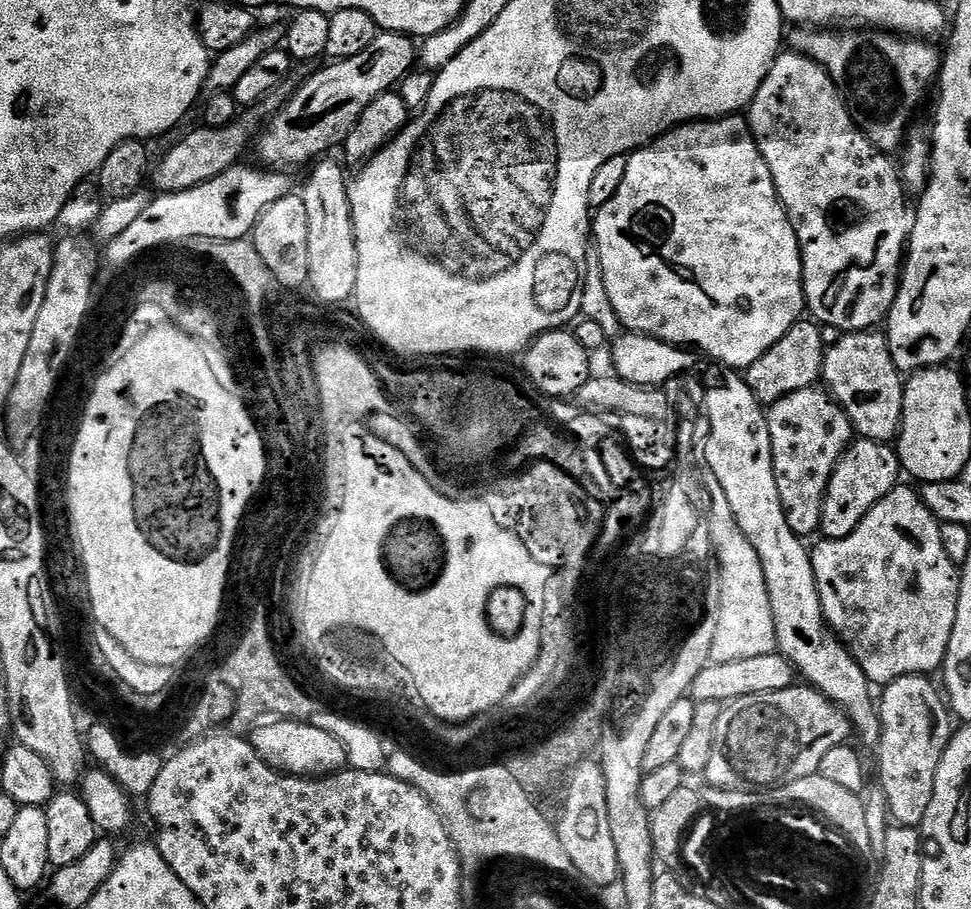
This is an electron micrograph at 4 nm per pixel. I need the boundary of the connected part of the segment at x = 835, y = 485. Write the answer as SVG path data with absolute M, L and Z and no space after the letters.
M857 439L838 462L838 466L828 483L828 489L822 502L820 532L829 540L846 538L860 525L862 518L866 518L868 511L882 498L886 498L886 494L890 494L890 490L901 483L901 480L900 457L897 449L891 443L879 444L877 440Z

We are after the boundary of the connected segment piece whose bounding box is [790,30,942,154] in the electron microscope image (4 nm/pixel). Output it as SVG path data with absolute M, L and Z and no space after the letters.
M796 30L793 36L791 33L790 44L795 51L821 64L836 87L856 99L850 104L852 121L864 131L864 137L885 154L892 154L905 143L910 132L908 123L916 107L928 96L928 83L931 80L933 83L940 74L941 49L924 38L905 38L883 30Z

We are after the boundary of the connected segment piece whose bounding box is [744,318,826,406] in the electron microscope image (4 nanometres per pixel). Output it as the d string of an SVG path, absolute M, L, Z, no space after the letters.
M802 318L758 362L746 370L745 380L761 405L771 406L786 394L813 387L819 381L826 351L826 343L820 331L821 327L815 321Z

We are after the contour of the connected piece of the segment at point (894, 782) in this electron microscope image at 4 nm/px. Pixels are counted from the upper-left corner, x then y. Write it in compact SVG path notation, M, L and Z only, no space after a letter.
M924 674L903 676L883 689L884 697L879 697L880 714L880 780L878 786L885 792L888 803L888 815L901 828L919 829L926 818L926 810L930 806L930 798L934 798L934 778L938 770L938 762L942 762L942 754L954 735L953 717L942 695L941 689L931 684Z

